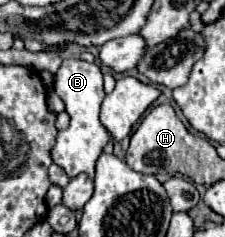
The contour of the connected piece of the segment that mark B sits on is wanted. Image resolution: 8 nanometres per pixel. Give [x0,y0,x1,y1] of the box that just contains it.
[52,60,112,178]

